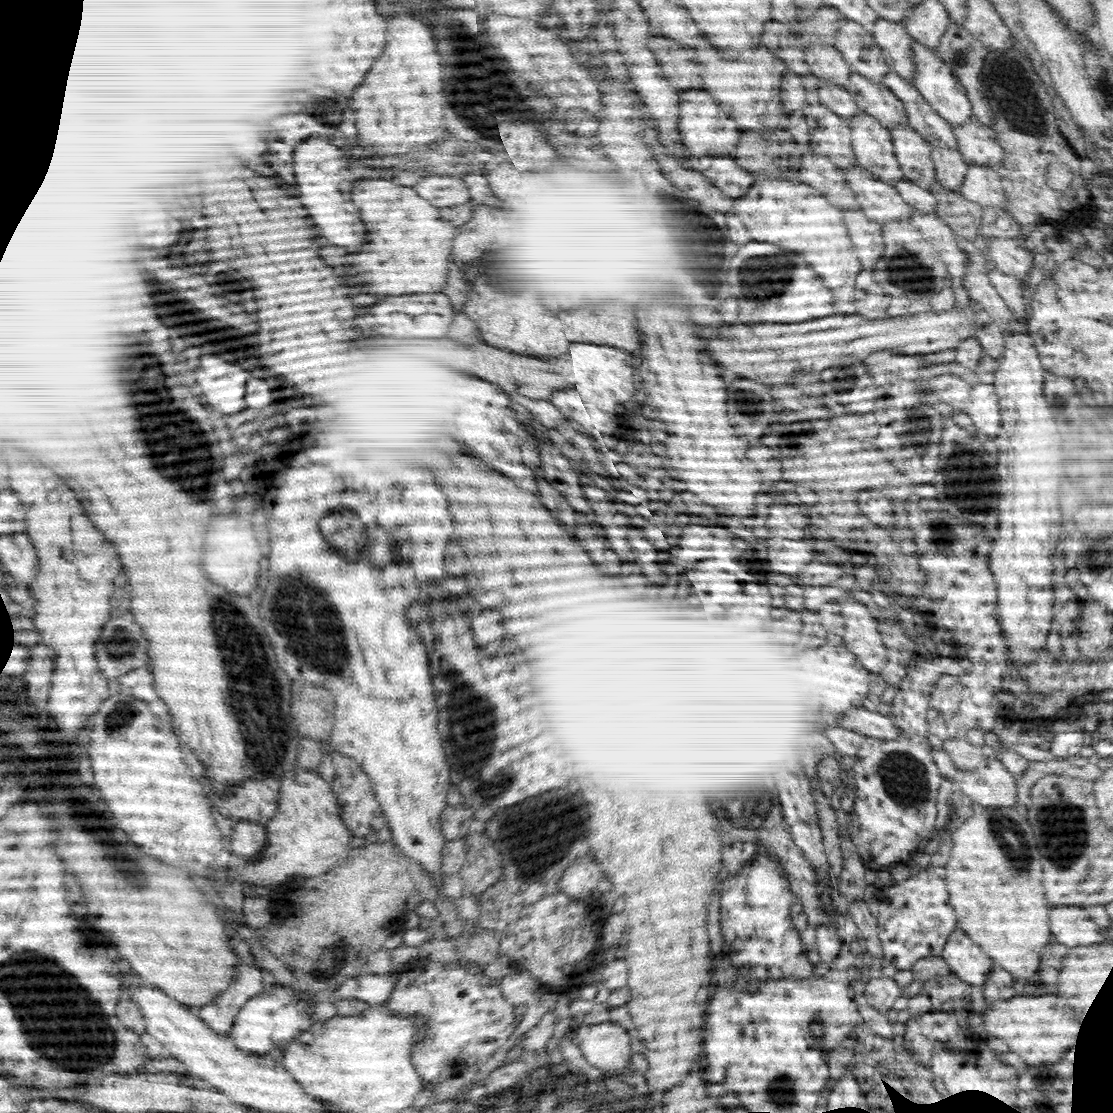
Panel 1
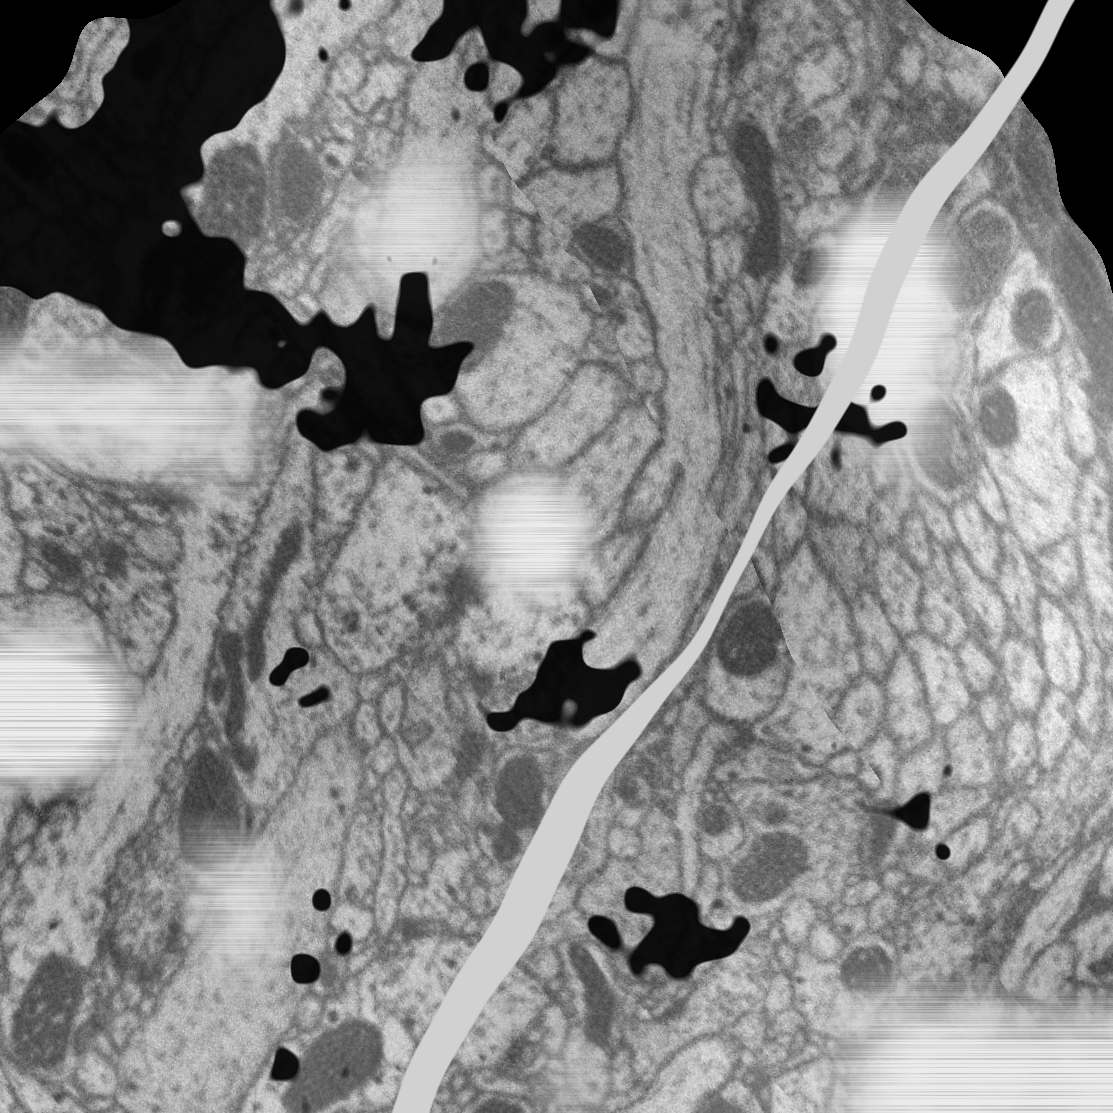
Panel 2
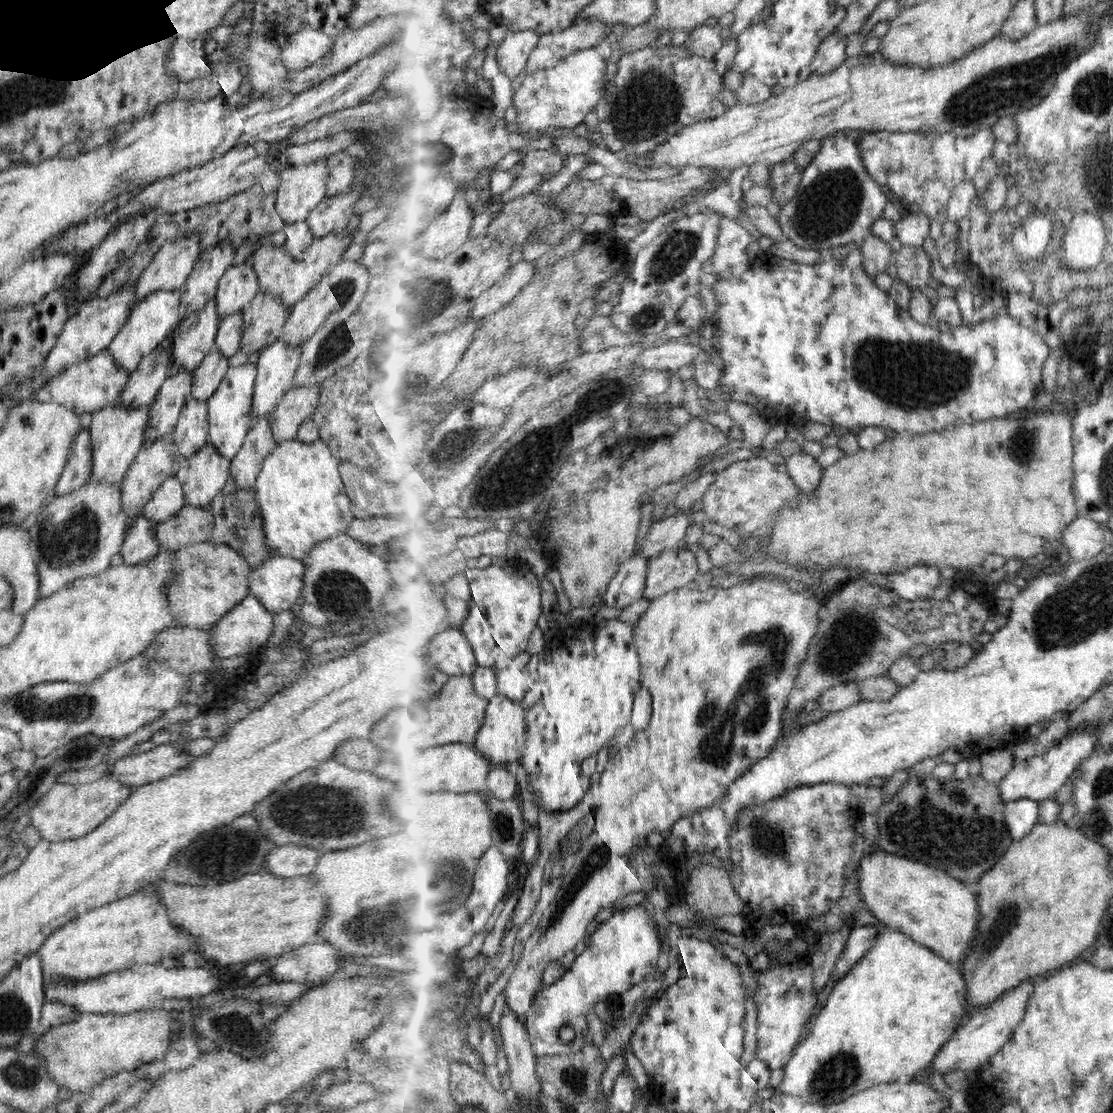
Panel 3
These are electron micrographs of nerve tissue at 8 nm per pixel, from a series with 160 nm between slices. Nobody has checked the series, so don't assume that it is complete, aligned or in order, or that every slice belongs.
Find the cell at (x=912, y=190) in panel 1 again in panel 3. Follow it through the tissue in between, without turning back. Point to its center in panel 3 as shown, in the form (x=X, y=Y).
(x=228, y=421)

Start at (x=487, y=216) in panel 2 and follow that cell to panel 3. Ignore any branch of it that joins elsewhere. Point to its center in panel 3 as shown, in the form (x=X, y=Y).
(x=309, y=962)

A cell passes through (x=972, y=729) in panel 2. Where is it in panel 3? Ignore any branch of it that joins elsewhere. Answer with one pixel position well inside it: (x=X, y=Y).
(x=263, y=320)

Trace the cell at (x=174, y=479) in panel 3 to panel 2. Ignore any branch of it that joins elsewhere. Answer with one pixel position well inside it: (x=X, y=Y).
(x=915, y=540)

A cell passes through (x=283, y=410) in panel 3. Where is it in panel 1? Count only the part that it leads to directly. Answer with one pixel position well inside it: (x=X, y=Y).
(x=866, y=235)

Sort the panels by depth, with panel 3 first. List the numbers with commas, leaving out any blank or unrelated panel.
3, 2, 1

